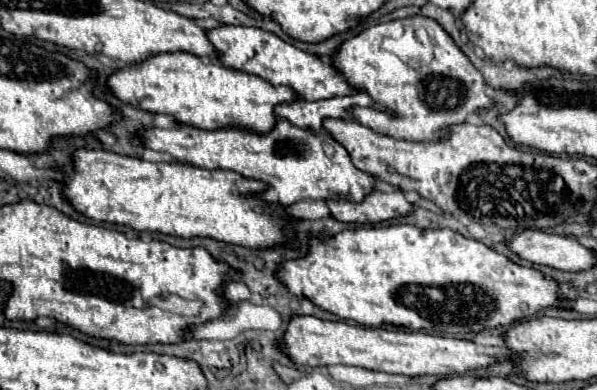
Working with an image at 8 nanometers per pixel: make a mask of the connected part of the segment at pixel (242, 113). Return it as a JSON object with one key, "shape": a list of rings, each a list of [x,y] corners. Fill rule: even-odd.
{"shape":[[[157,53],[139,61],[137,67],[119,69],[107,77],[107,89],[123,103],[149,111],[171,115],[181,125],[199,129],[245,127],[257,133],[267,133],[275,125],[273,107],[283,101],[293,101],[295,93],[289,87],[273,87],[269,81],[237,69],[227,69],[215,61],[203,61],[191,53]]]}

